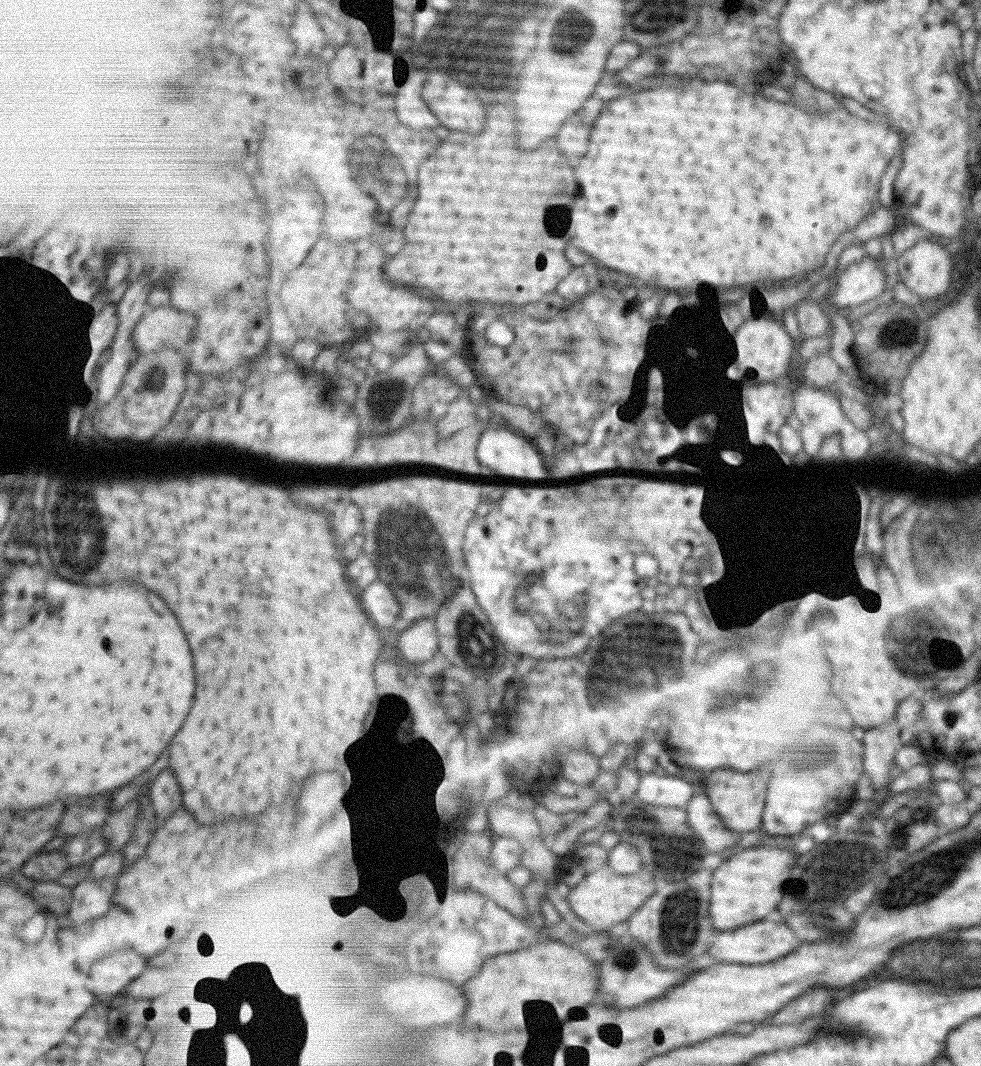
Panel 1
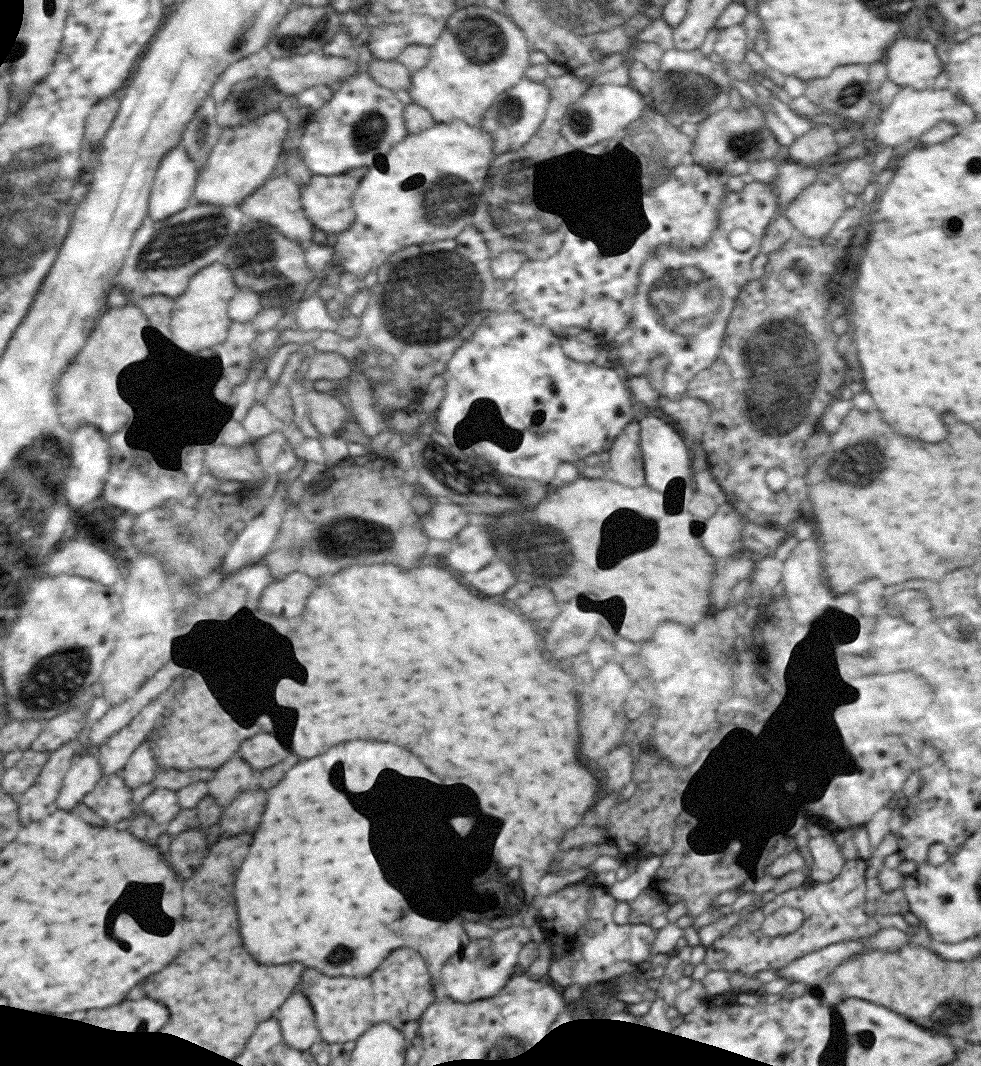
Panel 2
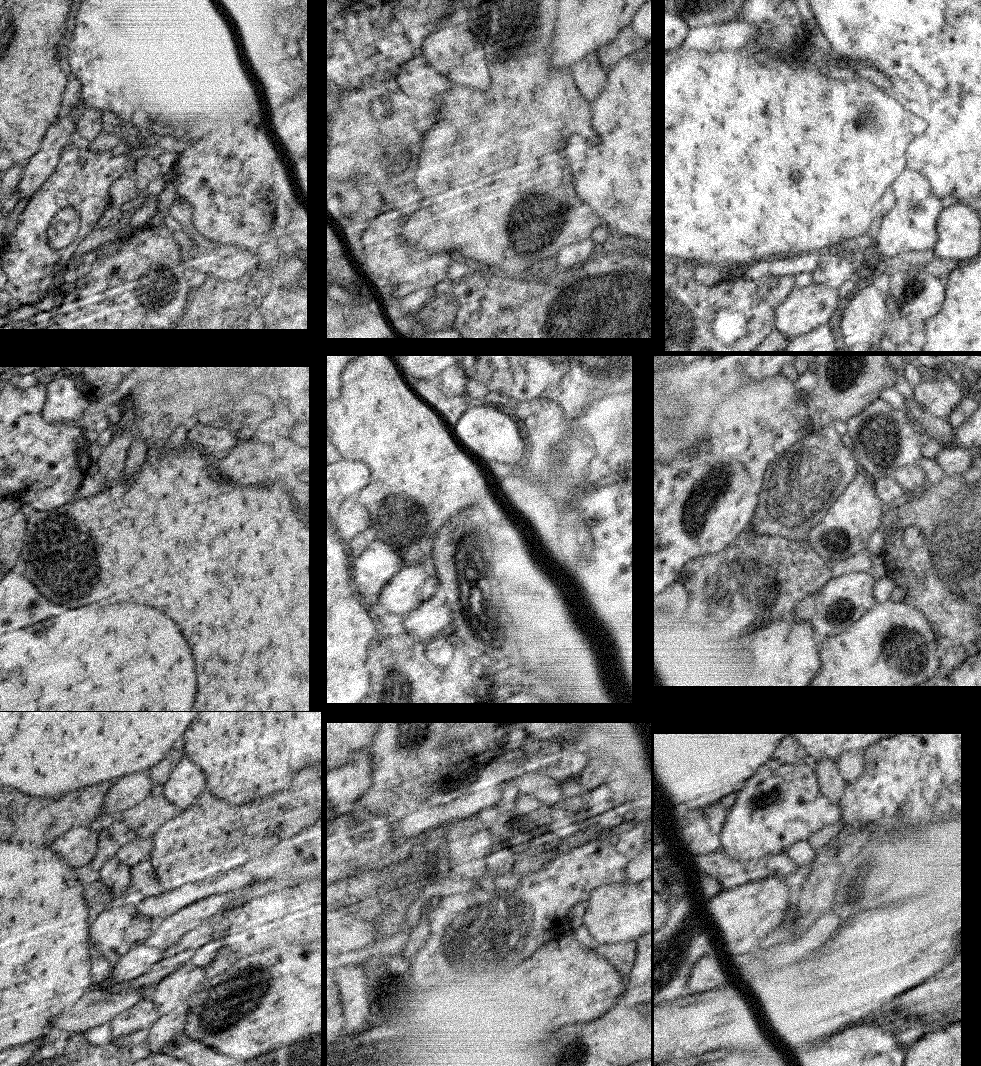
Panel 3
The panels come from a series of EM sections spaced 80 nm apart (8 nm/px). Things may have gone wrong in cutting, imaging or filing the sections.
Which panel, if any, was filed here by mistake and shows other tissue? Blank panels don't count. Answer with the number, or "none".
none

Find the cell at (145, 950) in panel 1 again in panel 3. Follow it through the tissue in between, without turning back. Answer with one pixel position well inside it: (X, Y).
(169, 931)

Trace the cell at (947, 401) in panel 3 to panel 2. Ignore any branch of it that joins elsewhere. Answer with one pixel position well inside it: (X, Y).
(732, 44)

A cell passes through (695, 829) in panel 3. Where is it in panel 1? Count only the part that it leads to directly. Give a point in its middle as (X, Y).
(740, 800)

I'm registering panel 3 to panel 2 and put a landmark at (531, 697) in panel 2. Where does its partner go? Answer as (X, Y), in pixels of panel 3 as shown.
(259, 539)

